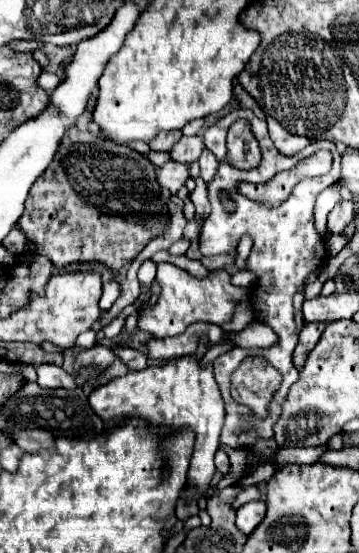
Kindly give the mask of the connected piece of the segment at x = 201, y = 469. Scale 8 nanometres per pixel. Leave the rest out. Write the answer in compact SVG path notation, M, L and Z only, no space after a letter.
M200 337L198 351L194 355L184 355L180 359L172 359L162 363L160 367L146 367L142 371L130 371L124 377L116 377L106 385L96 387L90 393L90 407L98 417L104 421L110 419L128 419L128 417L142 417L152 421L154 425L170 425L170 427L194 427L198 429L196 445L194 445L194 459L188 471L188 489L186 497L192 499L194 491L208 495L208 483L216 471L214 467L214 453L220 447L220 429L224 421L224 407L220 389L216 385L212 365L202 367L200 361L208 351L208 337Z

